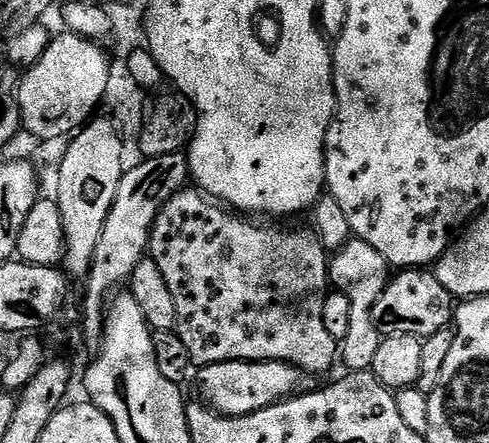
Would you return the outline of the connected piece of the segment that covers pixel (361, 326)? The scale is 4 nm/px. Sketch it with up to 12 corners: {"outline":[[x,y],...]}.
{"outline":[[353,237],[329,259],[332,290],[351,305],[339,340],[346,372],[372,368],[383,336],[371,321],[389,262]]}

